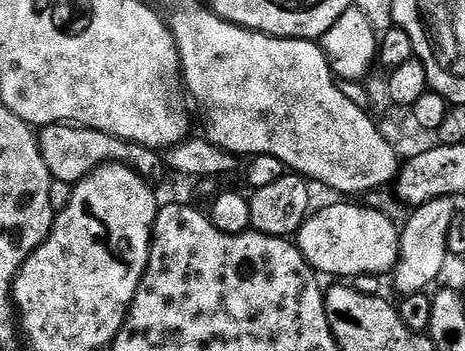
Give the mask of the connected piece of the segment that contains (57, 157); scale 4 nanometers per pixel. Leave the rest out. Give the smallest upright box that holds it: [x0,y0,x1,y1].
[40,124,153,186]

